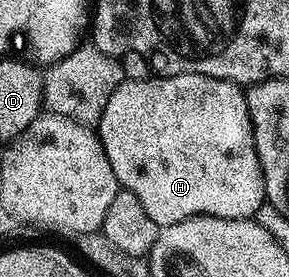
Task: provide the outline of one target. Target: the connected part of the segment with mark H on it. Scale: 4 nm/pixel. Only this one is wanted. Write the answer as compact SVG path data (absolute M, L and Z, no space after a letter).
M185 73L175 77L151 75L147 81L123 80L122 85L116 87L116 91L112 91L112 99L108 99L108 107L104 107L104 115L98 120L96 126L96 136L102 140L104 155L108 155L108 163L112 163L112 171L116 171L119 186L132 191L132 195L136 195L136 199L140 199L144 211L148 211L152 223L156 223L160 227L180 223L189 217L207 216L220 219L240 219L241 221L254 219L257 218L260 207L267 204L264 175L260 167L258 152L254 146L254 128L250 123L246 94L243 86L236 85L232 81L216 79L199 73Z

